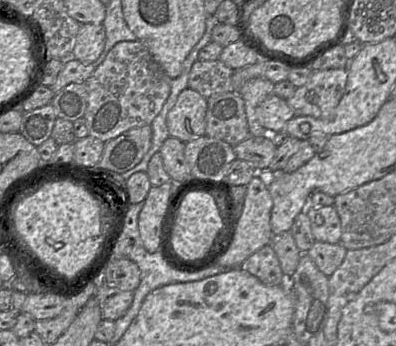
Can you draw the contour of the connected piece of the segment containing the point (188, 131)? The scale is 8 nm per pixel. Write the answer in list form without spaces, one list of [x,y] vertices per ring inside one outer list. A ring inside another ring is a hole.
[[[191,88],[184,89],[167,114],[169,135],[184,143],[205,135],[206,112],[207,98]]]

